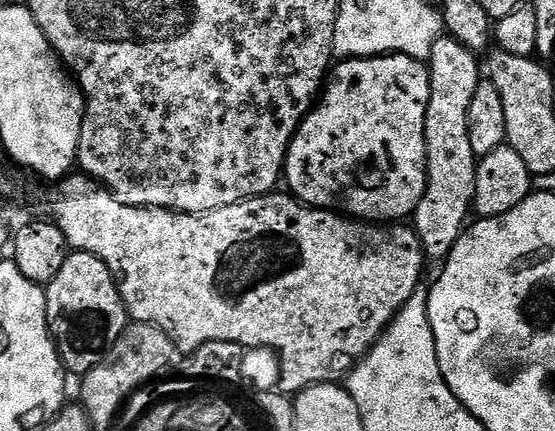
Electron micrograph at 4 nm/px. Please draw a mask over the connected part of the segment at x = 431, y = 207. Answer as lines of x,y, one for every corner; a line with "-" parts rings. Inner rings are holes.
442,36
431,48
431,56
427,59
429,67
429,103
425,117
425,191
411,215
411,225
416,230
421,247
425,250
426,259
444,260
448,258
451,248
461,239
462,230
466,229
465,217
471,214
473,197
475,196
475,176
479,155
471,148
471,132
467,128
467,108
471,108
471,99
475,97
475,88
483,80
483,66
478,55
454,38

